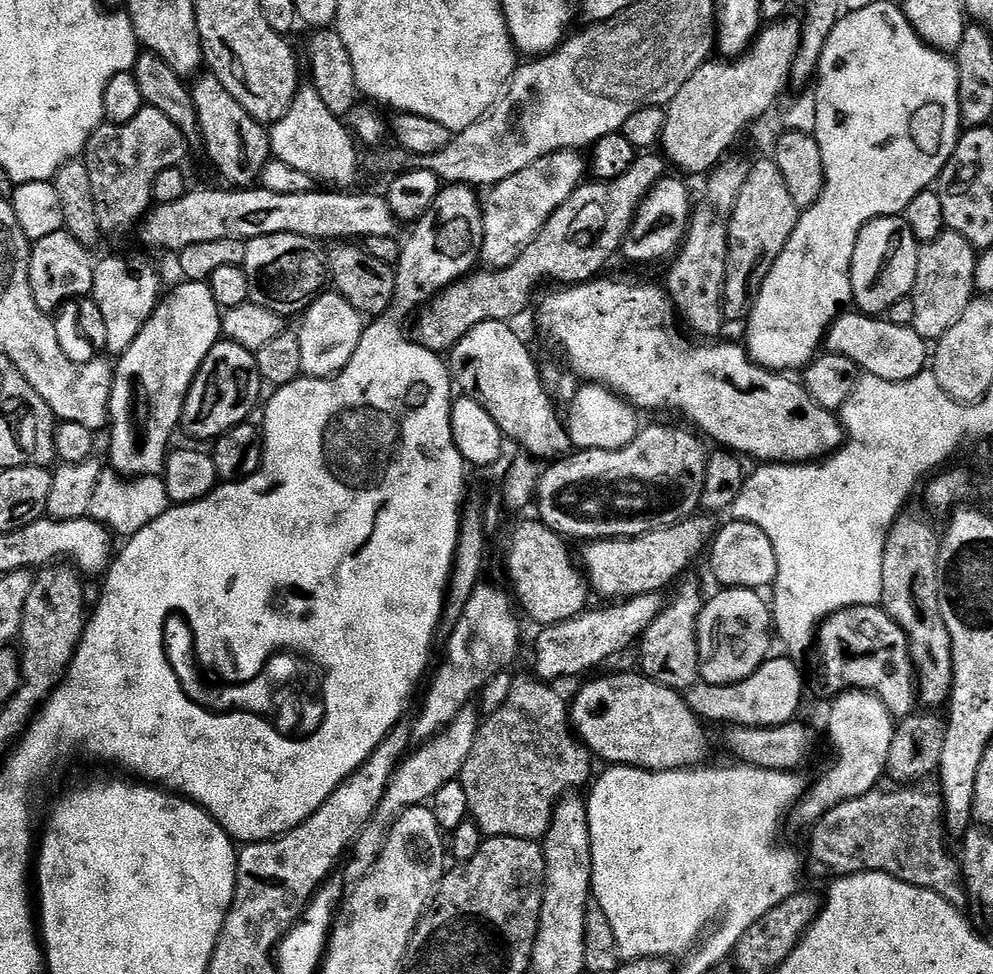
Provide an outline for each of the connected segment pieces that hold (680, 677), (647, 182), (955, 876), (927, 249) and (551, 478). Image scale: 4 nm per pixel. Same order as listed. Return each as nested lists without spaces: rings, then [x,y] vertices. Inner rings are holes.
[[[692,584],[686,585],[673,600],[669,599],[665,603],[658,618],[654,618],[652,625],[638,641],[638,649],[640,648],[638,668],[643,675],[681,694],[701,681],[698,621],[705,603],[705,597],[700,597],[699,590]]]
[[[644,154],[637,159],[636,164],[622,178],[605,180],[603,182],[585,182],[576,189],[563,206],[546,222],[546,226],[540,231],[540,235],[524,249],[524,253],[508,268],[495,270],[480,270],[467,278],[447,287],[439,293],[438,298],[423,309],[424,317],[416,324],[414,339],[426,350],[437,354],[447,353],[463,338],[474,326],[491,320],[502,320],[505,322],[515,321],[519,312],[528,308],[536,287],[543,280],[553,280],[556,286],[571,286],[574,284],[586,284],[589,280],[597,279],[600,272],[612,260],[612,255],[623,249],[625,240],[629,239],[633,231],[636,214],[640,211],[641,204],[651,194],[652,189],[665,179],[664,164],[666,160],[663,155]]]
[[[877,786],[871,792],[862,794],[853,800],[842,801],[842,803],[834,806],[814,825],[812,831],[812,860],[816,863],[816,868],[820,872],[833,872],[833,877],[853,876],[859,872],[885,872],[894,878],[898,878],[902,882],[906,882],[910,886],[918,886],[930,890],[934,894],[938,894],[946,902],[950,902],[961,910],[968,907],[968,895],[966,894],[966,886],[964,885],[964,875],[960,872],[960,862],[955,851],[948,849],[948,840],[950,841],[950,833],[944,823],[944,802],[943,799],[935,791],[927,792],[924,786]]]
[[[945,230],[937,240],[927,241],[921,247],[919,274],[912,288],[914,322],[911,327],[927,342],[938,342],[970,306],[977,295],[976,262],[977,249],[962,234]]]
[[[656,424],[653,428],[644,426],[625,448],[576,450],[567,458],[549,463],[543,469],[538,489],[539,519],[560,536],[573,536],[576,540],[591,542],[641,536],[697,515],[701,511],[703,482],[706,481],[710,452],[704,449],[705,441],[696,436],[680,428],[667,428],[664,424]]]

